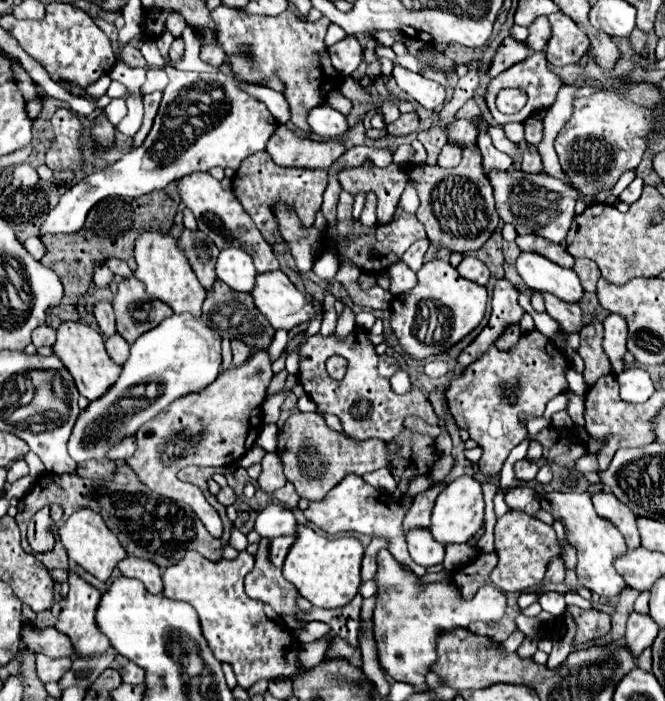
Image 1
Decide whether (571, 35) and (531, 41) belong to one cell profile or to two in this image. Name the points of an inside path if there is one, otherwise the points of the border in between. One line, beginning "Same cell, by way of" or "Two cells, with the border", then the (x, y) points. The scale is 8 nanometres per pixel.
Two cells, with the border (544, 50), (546, 48), (546, 45), (548, 44), (549, 36), (552, 36), (552, 30), (549, 26), (547, 16)

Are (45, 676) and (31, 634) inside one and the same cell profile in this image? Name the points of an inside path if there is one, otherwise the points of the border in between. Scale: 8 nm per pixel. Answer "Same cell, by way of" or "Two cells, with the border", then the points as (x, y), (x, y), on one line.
Two cells, with the border (35, 654), (44, 654), (48, 657), (53, 658), (73, 658)

